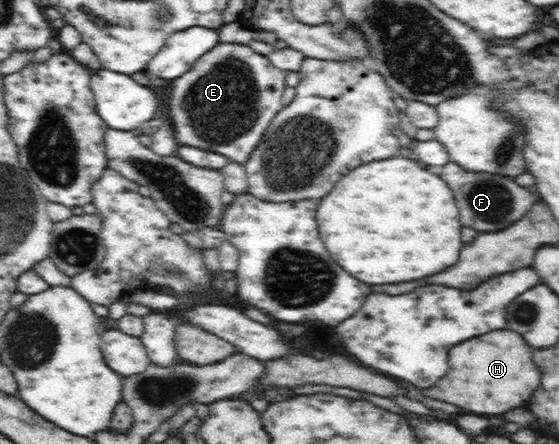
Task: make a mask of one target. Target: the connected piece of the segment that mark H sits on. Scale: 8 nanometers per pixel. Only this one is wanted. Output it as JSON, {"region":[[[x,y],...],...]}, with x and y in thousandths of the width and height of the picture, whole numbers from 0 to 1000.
{"region":[[[905,741],[880,745],[812,777],[801,800],[801,822],[812,836],[805,836],[805,845],[787,858],[787,872],[767,872],[755,890],[812,908],[834,921],[834,930],[884,937],[916,917],[930,917],[948,903],[948,885],[966,867],[966,836],[952,813],[948,782],[927,750]]]}

